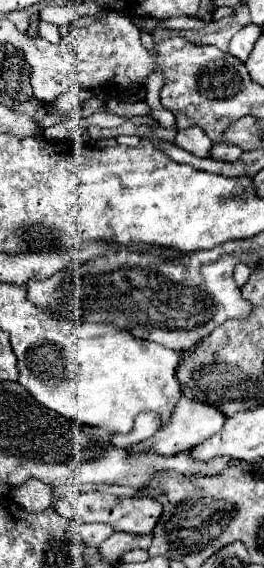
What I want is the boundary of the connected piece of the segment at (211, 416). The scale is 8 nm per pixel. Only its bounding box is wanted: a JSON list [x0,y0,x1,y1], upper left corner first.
[131,398,225,456]

